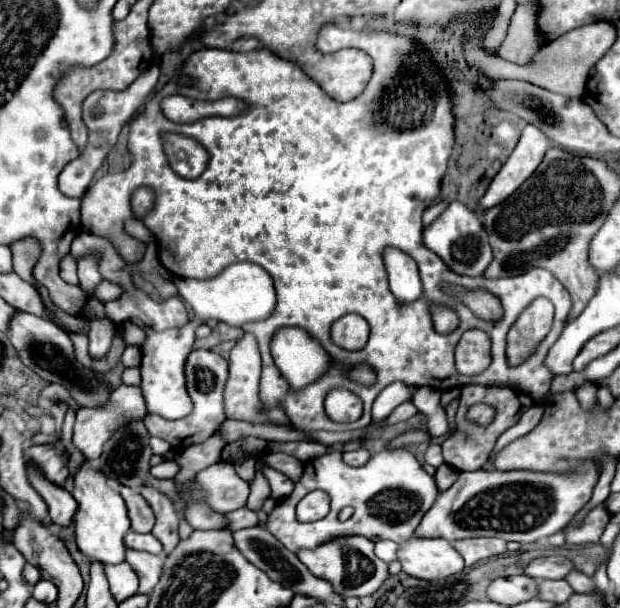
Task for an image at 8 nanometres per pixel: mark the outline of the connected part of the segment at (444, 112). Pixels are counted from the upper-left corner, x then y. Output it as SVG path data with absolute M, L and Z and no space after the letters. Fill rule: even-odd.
M341 16L334 20L334 22L328 24L328 26L323 26L319 32L318 44L316 44L316 46L318 46L318 50L324 52L324 54L332 54L332 52L338 52L338 50L342 50L342 48L358 48L358 50L364 50L364 52L374 60L374 74L372 74L372 80L368 82L368 86L364 88L364 92L362 92L358 98L350 100L350 102L336 102L336 100L330 98L330 96L328 96L328 94L326 94L326 92L324 92L324 90L322 90L322 88L320 88L320 86L318 86L318 84L300 68L300 66L296 66L294 62L288 62L288 60L284 60L284 58L278 58L276 54L272 54L272 52L266 50L266 48L258 48L258 50L252 50L252 52L246 52L246 54L244 54L244 52L218 50L218 48L206 48L206 50L200 50L200 52L192 54L190 60L184 64L184 68L182 68L182 72L180 72L178 78L188 76L188 78L194 80L194 86L180 86L180 84L178 84L178 78L174 78L174 80L168 82L160 92L156 92L154 96L150 96L148 102L146 102L144 112L140 112L140 114L132 120L132 124L130 124L128 148L130 148L130 154L132 154L132 166L130 166L128 170L120 172L120 174L108 174L108 176L100 178L100 180L98 180L96 184L92 184L92 186L88 188L88 192L84 194L84 198L82 198L82 226L84 226L84 230L90 232L90 234L96 234L96 236L106 236L106 238L110 238L110 240L114 242L118 254L124 258L124 262L136 262L136 260L140 260L140 258L144 256L144 244L140 244L138 240L134 240L132 236L128 236L128 234L124 232L124 220L134 216L132 210L130 210L130 194L132 194L134 188L138 188L140 184L146 184L146 186L152 186L152 188L156 190L156 206L154 206L152 212L144 218L144 224L146 224L146 228L156 236L156 242L158 242L158 256L160 256L160 262L162 262L162 266L164 266L166 270L170 270L172 274L176 274L176 276L180 276L180 278L208 280L208 278L218 276L226 266L230 266L230 264L234 264L234 262L246 262L246 260L248 260L248 262L254 262L254 264L266 268L266 272L268 272L268 274L272 276L272 280L274 280L276 300L278 300L278 302L276 302L276 308L274 308L274 312L272 312L266 320L244 324L242 330L256 336L258 346L260 346L260 352L262 352L260 406L262 406L264 410L276 408L276 406L284 408L284 414L288 416L290 424L292 424L294 428L298 428L298 430L308 430L308 432L316 432L316 430L356 430L356 428L368 426L368 424L370 424L370 408L372 408L372 402L374 402L376 394L380 394L380 390L384 390L384 388L386 388L388 384L392 384L392 382L404 382L406 386L416 386L416 388L420 388L420 386L430 386L430 388L436 388L436 390L442 390L442 392L444 392L444 390L450 390L450 388L466 386L466 384L486 384L486 386L498 384L498 386L518 388L518 390L526 392L528 396L532 396L532 400L534 400L536 404L542 404L544 398L546 398L548 392L550 392L550 382L552 382L552 378L554 378L554 374L544 366L544 358L546 358L550 346L552 346L552 344L556 342L556 338L560 336L560 332L562 332L562 328L564 328L564 322L566 322L566 318L568 318L568 314L570 314L570 308L572 308L570 294L568 294L568 292L564 290L564 286L560 286L560 282L558 282L548 270L544 270L544 268L532 268L532 270L528 270L528 272L524 272L524 274L520 274L520 276L514 276L514 278L500 278L500 280L486 280L484 276L478 276L478 278L458 276L458 274L454 274L450 268L446 268L446 264L444 264L440 258L436 258L436 254L430 252L430 250L422 244L422 212L428 208L428 204L430 204L430 202L438 196L438 192L440 192L440 180L442 180L442 176L444 176L444 172L446 172L446 164L448 164L448 158L450 158L452 146L454 146L454 126L452 126L452 124L454 124L454 116L452 116L452 112L450 112L452 104L450 104L450 96L448 96L446 78L444 78L442 72L432 64L432 60L430 60L430 56L424 52L424 48L422 48L420 44L416 44L414 40L404 38L404 36L386 34L386 32L344 30L342 27L343 25L346 25L346 21L354 21L354 18ZM172 94L188 96L188 98L194 98L194 100L210 100L210 102L226 97L240 98L240 100L244 100L244 102L248 104L248 108L246 108L244 114L240 114L240 116L236 116L236 118L206 116L206 118L200 118L200 120L190 122L190 124L178 124L178 122L170 122L170 120L162 114L162 110L160 110L162 98L164 98L164 96L172 96ZM162 132L186 134L186 136L190 136L190 138L196 138L196 140L208 150L210 162L208 162L206 172L204 172L200 178L196 178L196 180L184 180L184 178L180 178L180 176L168 166L168 160L166 160L164 150L162 150ZM388 246L394 246L394 248L406 252L408 256L412 256L412 258L416 260L418 270L420 270L420 276L422 276L422 284L424 284L424 296L422 296L420 300L408 302L408 304L400 304L400 302L394 298L394 294L390 292L390 288L388 288L388 276L386 276L386 266L384 266L384 258L382 258L382 254L384 254L384 250L386 250ZM444 282L446 282L446 284L454 284L454 286L462 286L462 288L470 288L470 290L472 290L472 288L488 288L490 294L494 294L494 296L500 300L502 308L504 308L502 318L498 318L496 322L476 318L474 312L470 312L470 308L464 306L456 296L450 296L450 294L446 294L446 292L442 290L440 284L444 284ZM538 296L544 296L544 298L552 300L552 304L556 306L554 330L540 342L540 346L536 348L536 354L532 354L532 356L528 358L528 362L524 362L524 364L518 366L518 368L510 368L510 366L506 364L506 354L504 354L504 350L506 350L506 334L508 334L510 326L514 324L514 320L518 318L518 314L520 314L534 298L538 298ZM432 300L434 300L434 302L440 302L440 304L446 304L446 306L450 306L450 308L454 308L454 310L458 310L460 326L458 326L452 334L442 336L442 334L438 334L438 332L432 328L432 324L430 324L430 312L428 312L428 304L430 304ZM348 312L360 314L360 316L370 324L370 338L368 338L368 344L366 344L362 350L356 350L356 352L342 350L342 348L338 348L338 346L330 340L330 326L332 326L332 322L338 320L338 318L342 318L342 316L348 314ZM284 326L296 326L296 328L308 330L308 334L312 334L312 338L316 338L318 342L322 342L324 350L328 350L328 354L332 354L332 358L336 358L336 362L344 362L344 366L356 366L356 364L368 364L368 366L372 366L372 370L376 372L376 382L372 384L372 388L352 388L352 382L348 382L348 378L344 378L344 374L340 374L340 370L334 370L332 374L328 374L328 376L324 376L324 378L318 378L316 382L312 382L312 386L306 386L304 390L292 390L292 388L288 386L286 378L282 378L280 370L274 366L274 360L272 360L272 356L270 356L270 340L272 340L272 334L274 334L276 330L284 328ZM470 328L488 330L488 334L490 334L490 338L492 338L492 364L490 364L490 368L488 368L484 374L480 374L480 376L462 376L462 374L456 372L456 366L454 366L454 348L456 348L456 344L458 344L462 332L466 332L466 330L470 330ZM332 388L348 388L348 390L352 390L354 394L358 394L358 396L362 398L362 402L364 402L364 414L360 416L360 420L350 422L350 424L338 424L338 422L332 422L332 420L326 416L326 412L324 412L324 398L326 398L326 394L328 394Z

